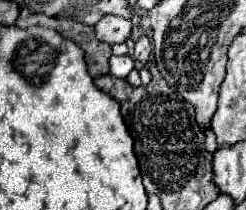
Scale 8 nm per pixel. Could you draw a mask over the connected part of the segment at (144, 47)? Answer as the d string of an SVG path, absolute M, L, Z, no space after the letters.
M142 36L142 38L136 40L136 48L134 50L136 50L136 54L134 54L136 60L148 62L150 60L150 54L152 54L152 44L150 44L150 40L146 36Z

